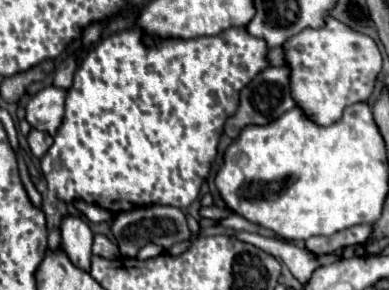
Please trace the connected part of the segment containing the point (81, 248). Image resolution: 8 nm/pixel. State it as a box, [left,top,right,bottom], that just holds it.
[60,216,92,270]

